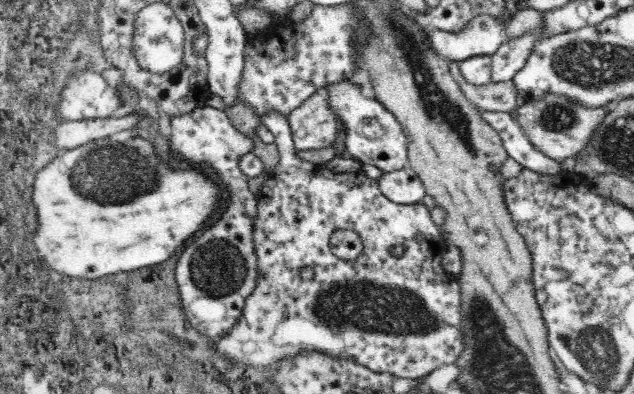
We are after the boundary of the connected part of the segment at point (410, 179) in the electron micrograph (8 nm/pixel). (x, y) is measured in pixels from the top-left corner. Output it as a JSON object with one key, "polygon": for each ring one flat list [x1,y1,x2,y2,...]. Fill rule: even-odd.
{"polygon":[[411,168,387,172,377,182,383,196,393,200,395,204,419,204,427,196,423,180]]}

